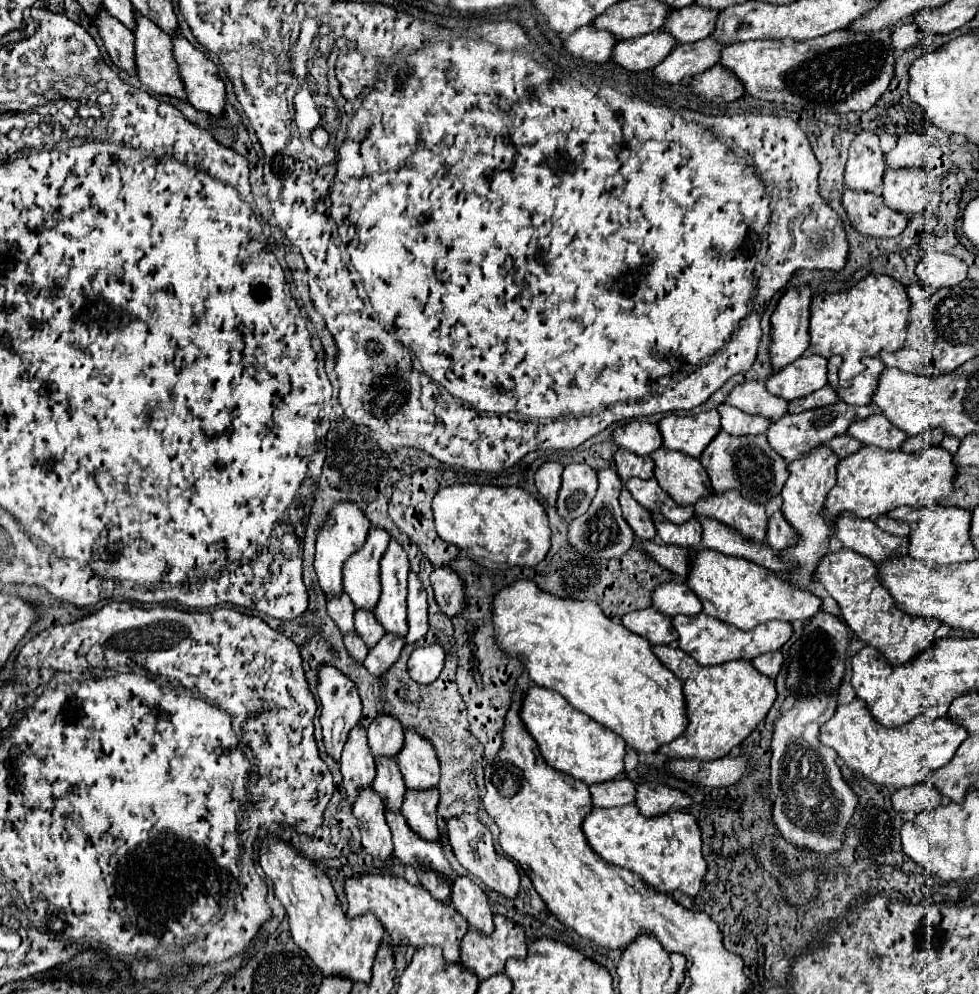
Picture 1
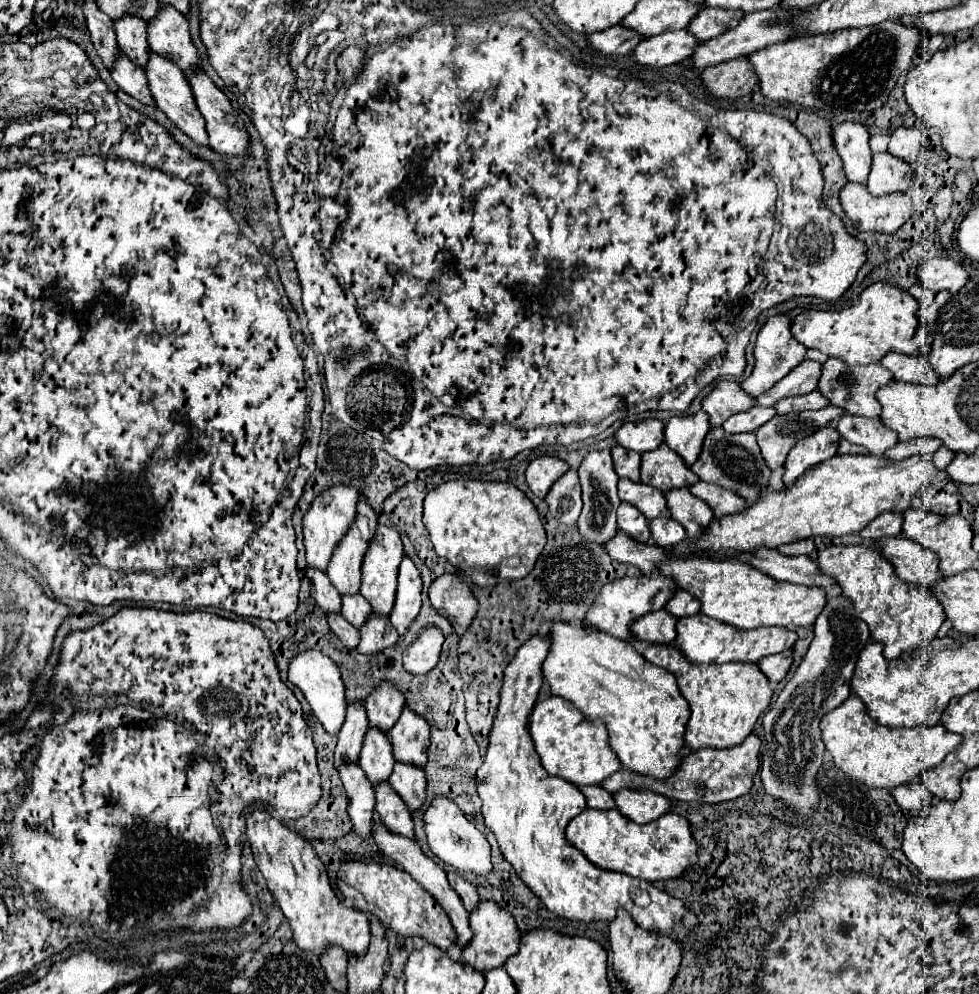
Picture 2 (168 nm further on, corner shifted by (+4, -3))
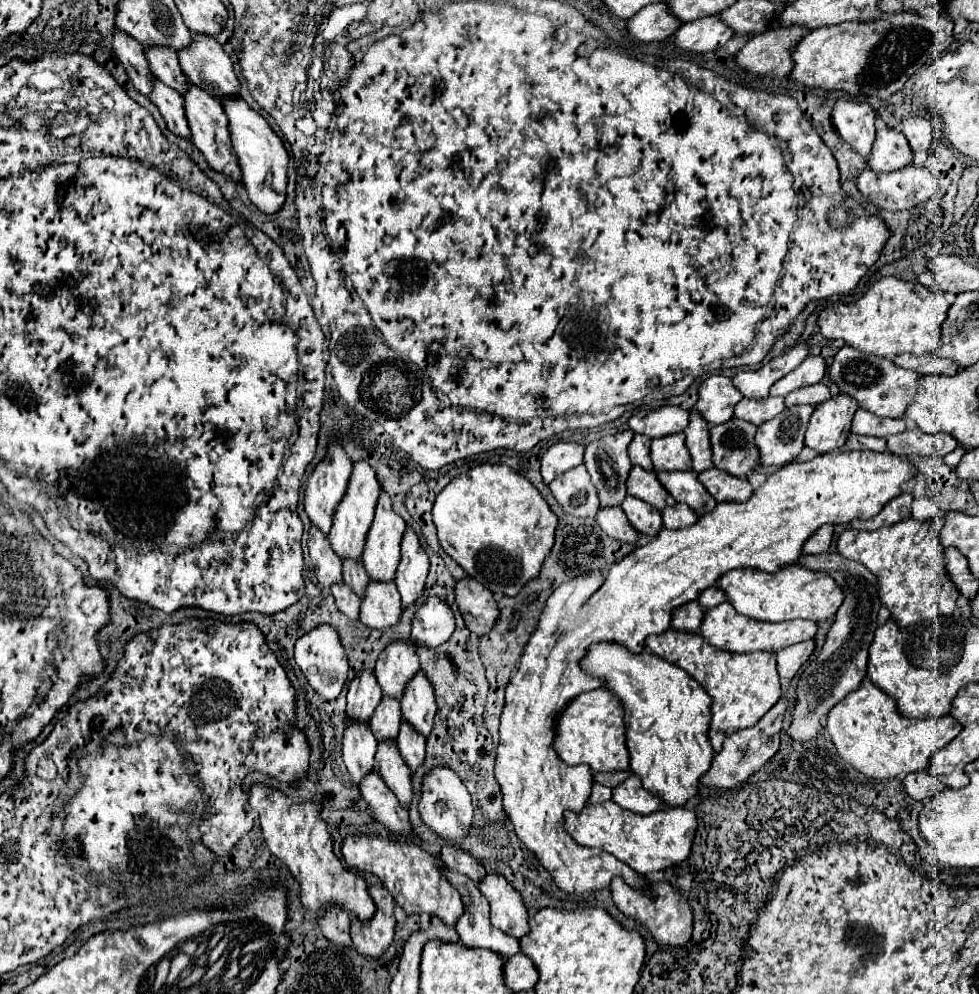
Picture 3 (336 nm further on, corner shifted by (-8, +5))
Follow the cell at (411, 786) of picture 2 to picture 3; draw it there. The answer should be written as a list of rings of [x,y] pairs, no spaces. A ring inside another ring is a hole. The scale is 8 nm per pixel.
[[[402,720],[402,728],[398,732],[398,740],[396,740],[402,758],[406,760],[406,764],[416,770],[422,762],[424,762],[424,746],[426,746],[426,738],[418,736],[418,732],[414,732],[414,728],[410,728],[404,720]]]

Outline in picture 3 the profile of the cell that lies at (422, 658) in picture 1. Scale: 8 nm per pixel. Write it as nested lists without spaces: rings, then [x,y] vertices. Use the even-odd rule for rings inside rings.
[[[430,596],[412,618],[412,640],[426,646],[438,646],[452,636],[454,628],[454,612],[450,606],[444,600]]]

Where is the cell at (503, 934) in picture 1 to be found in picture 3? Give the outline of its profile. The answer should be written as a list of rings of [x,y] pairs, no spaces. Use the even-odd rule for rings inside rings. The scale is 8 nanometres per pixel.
[[[496,872],[482,878],[482,884],[478,886],[490,904],[492,926],[514,938],[522,938],[528,932],[528,912],[520,892]]]

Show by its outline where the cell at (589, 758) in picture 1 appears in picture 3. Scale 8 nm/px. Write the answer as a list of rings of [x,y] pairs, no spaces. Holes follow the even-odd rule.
[[[608,688],[584,692],[570,702],[556,722],[556,738],[554,746],[566,764],[588,764],[592,772],[628,770],[624,706]]]

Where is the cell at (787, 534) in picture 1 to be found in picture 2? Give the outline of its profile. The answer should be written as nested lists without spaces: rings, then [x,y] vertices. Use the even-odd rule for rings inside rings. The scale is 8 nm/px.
[[[806,538],[806,540],[798,540],[798,542],[790,542],[790,544],[780,544],[776,548],[780,554],[784,556],[800,556],[800,554],[812,554],[814,550],[814,540]]]

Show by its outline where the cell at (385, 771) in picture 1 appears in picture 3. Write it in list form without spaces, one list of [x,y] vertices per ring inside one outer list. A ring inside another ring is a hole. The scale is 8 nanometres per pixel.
[[[380,700],[368,724],[378,740],[396,740],[400,728],[400,700]]]

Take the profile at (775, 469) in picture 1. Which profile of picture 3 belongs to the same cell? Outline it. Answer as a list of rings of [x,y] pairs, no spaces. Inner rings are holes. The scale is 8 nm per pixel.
[[[738,418],[728,420],[726,424],[712,426],[710,444],[714,454],[714,466],[744,478],[758,464],[758,448],[754,444],[756,426]]]

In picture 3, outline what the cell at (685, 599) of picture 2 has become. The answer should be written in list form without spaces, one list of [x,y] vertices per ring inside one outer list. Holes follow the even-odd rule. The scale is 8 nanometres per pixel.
[[[718,586],[706,588],[706,590],[700,594],[698,602],[700,602],[706,610],[708,610],[708,608],[714,608],[714,606],[726,602],[726,592],[722,592],[722,588],[718,588]]]

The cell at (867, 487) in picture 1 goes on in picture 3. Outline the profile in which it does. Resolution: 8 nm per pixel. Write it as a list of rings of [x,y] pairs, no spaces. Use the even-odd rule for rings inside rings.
[[[828,452],[828,454],[816,456],[810,462],[790,462],[782,466],[780,470],[776,470],[774,474],[770,474],[768,480],[758,490],[754,490],[750,500],[718,502],[712,512],[700,516],[700,520],[690,528],[660,530],[658,536],[648,540],[644,546],[634,548],[630,556],[614,564],[606,580],[602,576],[604,572],[590,570],[554,590],[554,594],[546,602],[540,622],[524,648],[516,674],[510,678],[506,686],[506,706],[504,706],[502,722],[500,722],[500,742],[498,742],[494,772],[504,794],[504,812],[514,824],[518,838],[526,844],[528,850],[532,850],[538,856],[542,866],[552,874],[558,888],[570,894],[594,892],[594,890],[608,888],[614,876],[624,878],[630,886],[642,886],[642,880],[638,878],[638,874],[626,868],[626,864],[618,862],[614,856],[606,852],[586,850],[580,844],[576,844],[572,838],[564,838],[564,832],[562,832],[564,810],[580,812],[588,802],[590,788],[594,782],[592,770],[588,766],[582,766],[582,764],[570,766],[564,760],[560,760],[558,752],[554,750],[554,736],[556,736],[554,724],[556,724],[556,718],[562,714],[562,710],[582,692],[604,686],[602,678],[590,676],[580,666],[580,660],[586,656],[588,648],[600,642],[614,642],[640,654],[644,648],[644,638],[648,634],[666,632],[670,628],[672,612],[678,606],[696,600],[702,594],[702,590],[716,586],[718,578],[722,578],[728,570],[760,568],[764,572],[778,572],[784,566],[796,564],[802,554],[804,542],[818,528],[822,528],[824,524],[848,524],[854,518],[866,520],[876,516],[888,500],[902,494],[902,484],[908,482],[912,476],[914,476],[912,464],[908,464],[904,458],[882,454],[882,452]],[[570,618],[576,618],[576,620],[570,622],[568,628],[560,632],[560,622]]]

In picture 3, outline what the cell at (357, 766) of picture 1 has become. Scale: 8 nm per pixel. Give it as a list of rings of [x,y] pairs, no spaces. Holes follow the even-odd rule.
[[[364,670],[350,680],[346,716],[350,720],[368,722],[380,700],[382,700],[382,688],[378,688],[378,680],[374,680],[374,672]]]

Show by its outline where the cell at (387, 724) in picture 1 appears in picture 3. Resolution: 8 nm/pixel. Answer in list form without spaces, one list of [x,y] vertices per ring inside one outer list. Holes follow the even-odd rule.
[[[396,640],[378,656],[374,674],[382,692],[392,698],[400,698],[406,682],[420,670],[414,640]]]

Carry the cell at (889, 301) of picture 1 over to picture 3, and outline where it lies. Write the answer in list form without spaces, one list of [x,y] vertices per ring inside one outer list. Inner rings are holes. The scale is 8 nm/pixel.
[[[882,278],[876,284],[872,284],[866,294],[850,304],[838,304],[832,308],[824,308],[818,316],[818,326],[824,338],[828,340],[844,340],[848,346],[862,350],[864,354],[876,354],[876,356],[898,356],[904,352],[910,354],[928,354],[934,352],[940,346],[940,326],[946,320],[950,304],[944,298],[944,292],[940,288],[930,290],[918,282],[904,282],[898,278]]]

